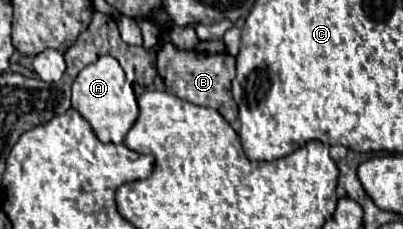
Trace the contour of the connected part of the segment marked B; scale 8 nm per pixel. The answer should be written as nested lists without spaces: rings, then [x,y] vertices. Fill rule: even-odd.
[[[163,41],[159,45],[161,47],[157,51],[157,71],[167,91],[171,91],[173,95],[189,103],[217,109],[225,117],[225,121],[235,127],[237,125],[237,105],[231,97],[231,81],[235,77],[235,57],[229,53],[205,55],[197,51],[183,51],[183,49],[177,49],[173,43],[163,43]]]

